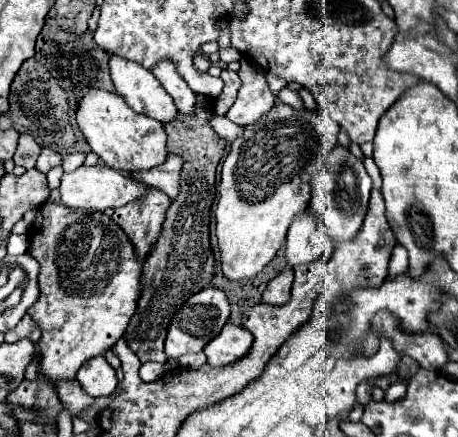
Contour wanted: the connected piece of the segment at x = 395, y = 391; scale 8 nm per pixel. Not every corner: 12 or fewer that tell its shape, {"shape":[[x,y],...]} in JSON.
{"shape":[[399,377],[385,393],[385,401],[397,401],[407,389],[407,379]]}

